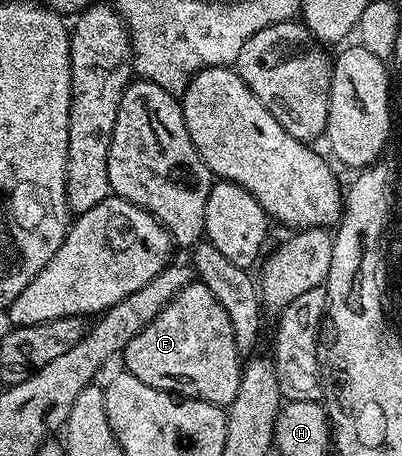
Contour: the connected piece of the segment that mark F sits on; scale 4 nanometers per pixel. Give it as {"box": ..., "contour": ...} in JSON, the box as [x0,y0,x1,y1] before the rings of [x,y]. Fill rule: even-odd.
{"box":[125,280,243,408],"contour":[[[191,280],[149,324],[127,344],[125,369],[136,380],[180,398],[195,398],[229,408],[240,388],[243,359],[232,336],[228,312],[200,280]]]}

